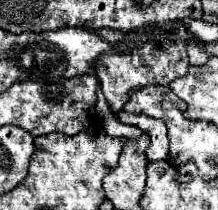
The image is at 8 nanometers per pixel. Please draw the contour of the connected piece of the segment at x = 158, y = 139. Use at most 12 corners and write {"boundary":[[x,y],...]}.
{"boundary":[[125,111],[117,118],[149,136],[150,162],[168,158],[169,139],[162,120]]}

